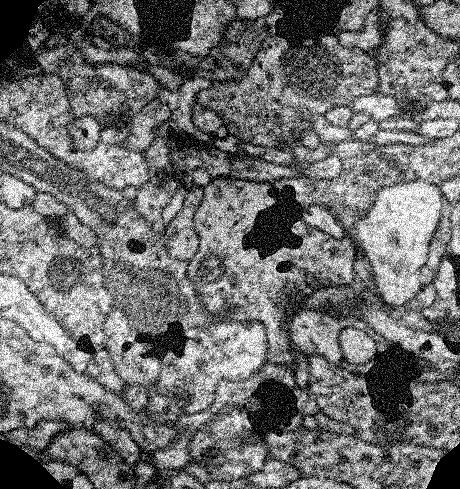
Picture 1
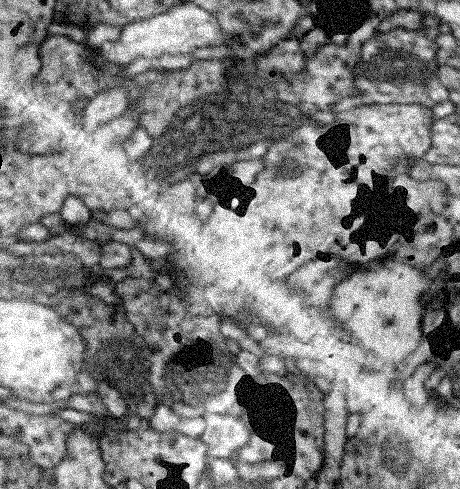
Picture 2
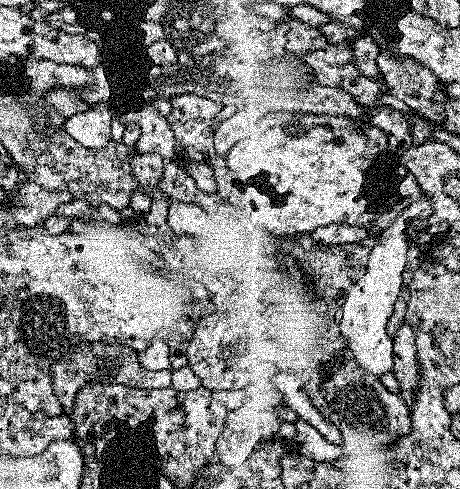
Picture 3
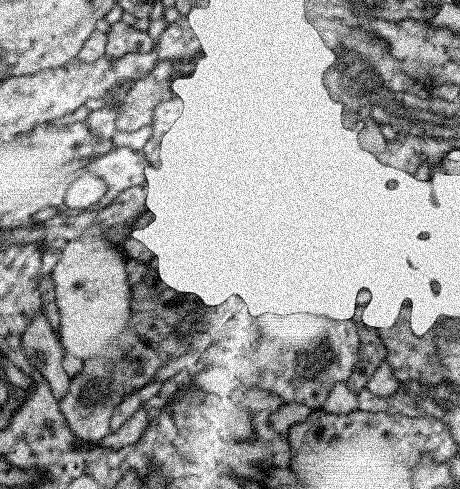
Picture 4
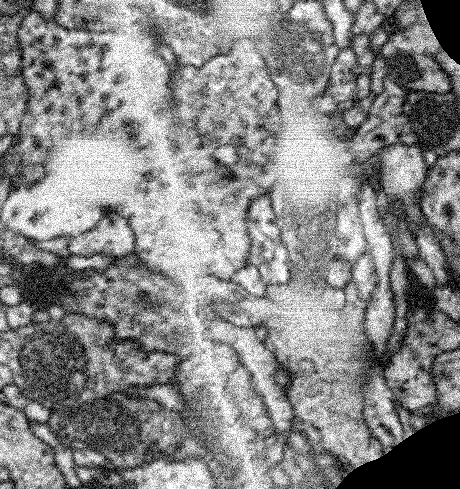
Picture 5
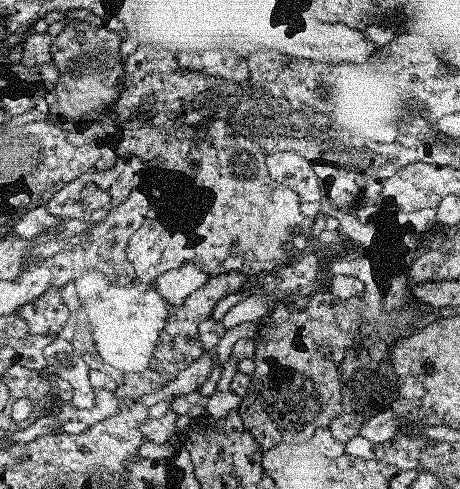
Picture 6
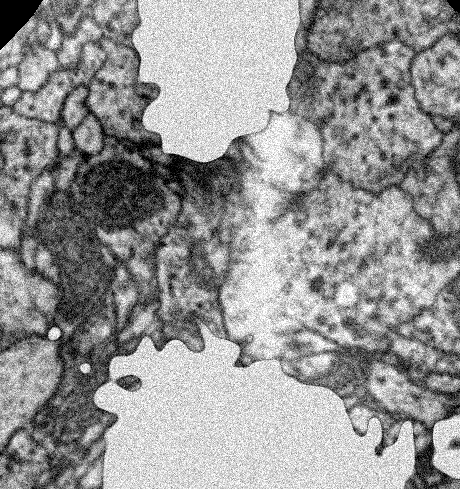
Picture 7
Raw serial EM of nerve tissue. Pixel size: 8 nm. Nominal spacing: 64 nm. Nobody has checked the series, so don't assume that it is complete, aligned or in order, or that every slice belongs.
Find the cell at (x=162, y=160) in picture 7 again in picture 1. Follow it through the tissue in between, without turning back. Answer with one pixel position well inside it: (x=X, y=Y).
(x=337, y=117)

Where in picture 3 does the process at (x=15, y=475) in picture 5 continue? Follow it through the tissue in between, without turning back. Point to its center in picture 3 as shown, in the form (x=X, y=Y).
(x=180, y=427)

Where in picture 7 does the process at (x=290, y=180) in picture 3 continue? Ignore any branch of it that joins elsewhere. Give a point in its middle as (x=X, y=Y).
(x=352, y=274)

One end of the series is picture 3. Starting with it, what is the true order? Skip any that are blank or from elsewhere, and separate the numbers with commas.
3, 4, 1, 6, 2, 5, 7

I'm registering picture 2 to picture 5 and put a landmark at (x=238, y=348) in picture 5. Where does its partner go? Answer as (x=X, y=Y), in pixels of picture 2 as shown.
(x=121, y=245)

